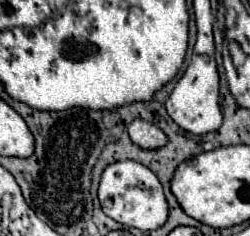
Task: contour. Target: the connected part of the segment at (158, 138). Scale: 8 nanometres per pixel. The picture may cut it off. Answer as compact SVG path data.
M135 119L129 125L129 137L133 139L135 145L143 147L143 149L155 149L155 147L163 147L167 143L167 137L161 129L157 129L155 123L143 121L143 119Z

